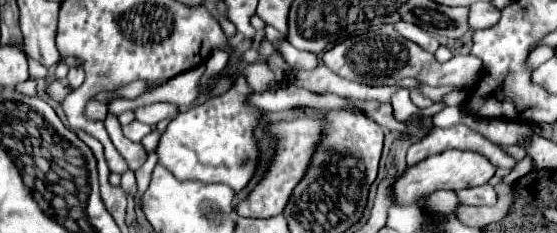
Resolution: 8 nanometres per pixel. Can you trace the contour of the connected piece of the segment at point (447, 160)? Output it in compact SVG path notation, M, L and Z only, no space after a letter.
M451 149L439 155L433 155L421 163L417 163L415 167L407 169L395 183L395 197L399 203L415 203L417 199L437 191L437 189L467 189L467 187L477 187L477 185L485 185L493 175L495 175L497 167L481 153L477 151L459 151L459 149Z

